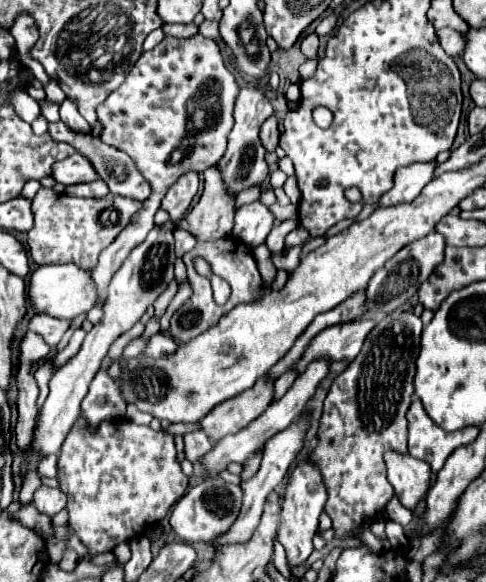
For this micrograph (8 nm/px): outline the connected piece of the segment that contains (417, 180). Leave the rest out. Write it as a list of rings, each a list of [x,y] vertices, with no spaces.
[[[437,161],[429,163],[411,163],[409,167],[399,167],[395,175],[395,185],[389,189],[381,199],[381,207],[397,205],[397,203],[409,203],[413,201],[421,189],[433,179],[433,171],[437,167]]]

